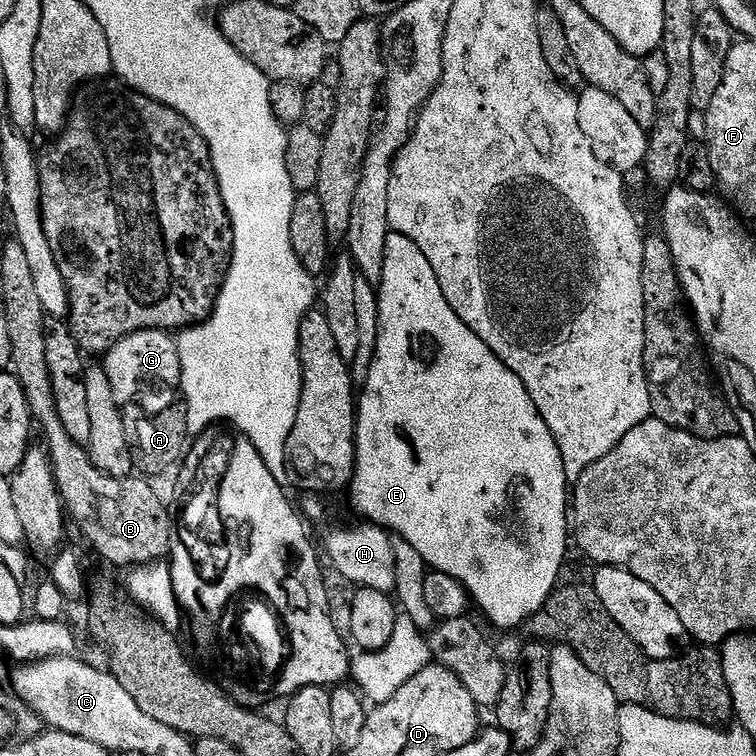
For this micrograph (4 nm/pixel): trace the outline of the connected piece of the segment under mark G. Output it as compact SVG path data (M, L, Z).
M143 328L141 332L122 338L108 349L102 367L106 370L106 378L110 378L110 390L114 390L114 398L122 406L139 402L147 407L149 413L155 414L177 403L181 395L180 345L173 333L163 332L160 328Z

